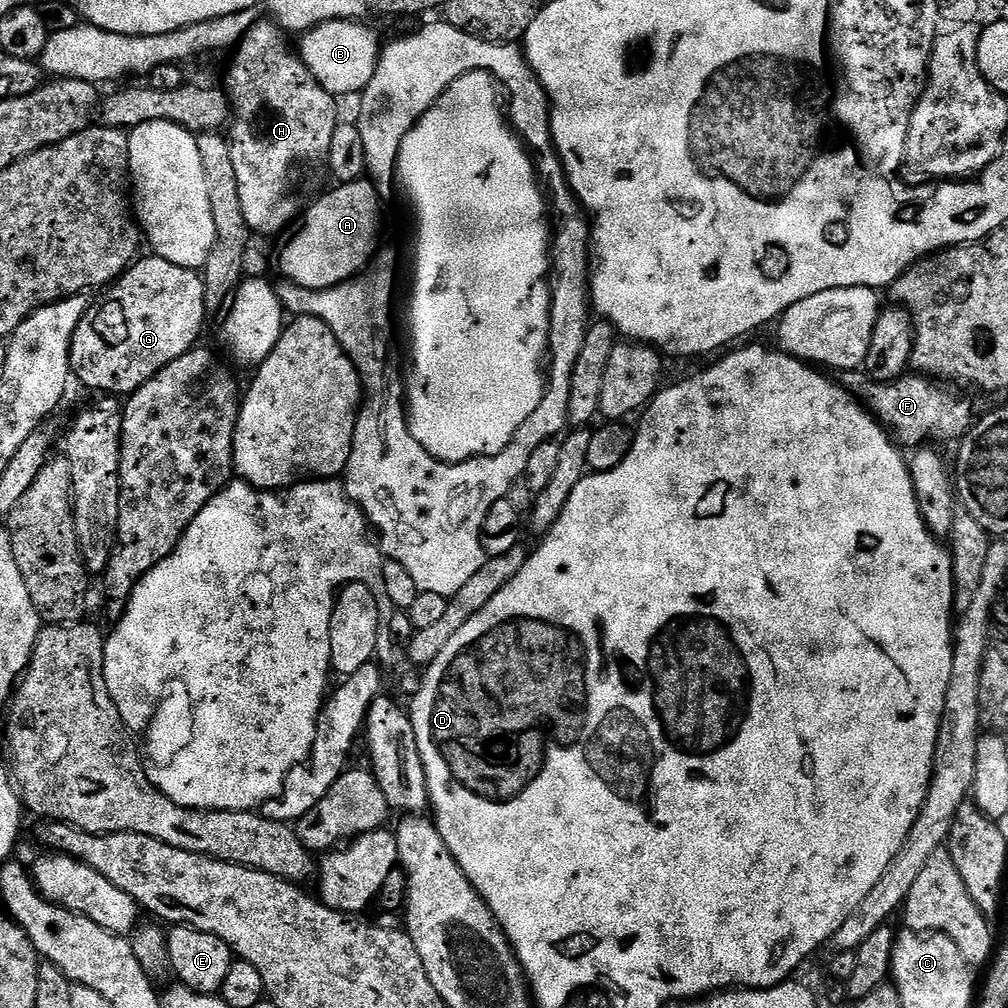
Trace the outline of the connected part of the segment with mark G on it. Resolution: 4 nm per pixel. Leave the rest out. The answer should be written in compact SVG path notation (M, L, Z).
M148 254L148 257L137 259L132 267L115 281L103 293L104 296L100 301L93 303L88 309L88 313L82 318L82 322L78 322L78 330L74 332L72 339L72 371L75 379L80 379L88 388L97 388L97 393L100 394L120 394L116 392L124 392L123 394L131 394L137 392L146 382L150 382L150 378L164 369L170 362L174 362L178 358L182 358L182 354L186 354L189 350L197 347L200 336L200 331L204 328L204 300L206 301L206 293L204 290L204 277L199 271L192 271L188 268L183 268L168 261L164 257L155 254Z

